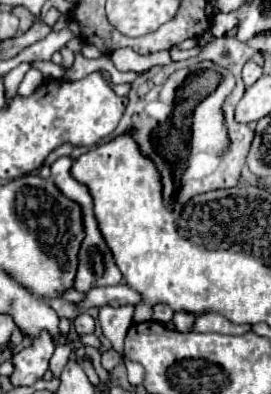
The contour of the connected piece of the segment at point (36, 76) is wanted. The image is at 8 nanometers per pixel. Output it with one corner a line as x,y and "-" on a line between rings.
30,68
30,70
26,72
20,88
18,88
18,94
32,94
32,90
36,90
36,86
40,86
42,80
44,80
44,78
42,78
42,72
40,72
38,68

